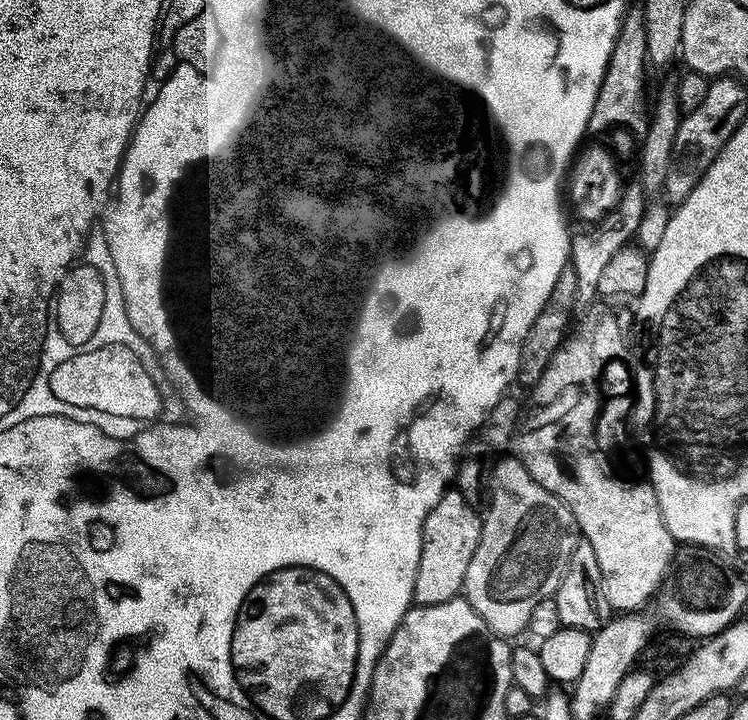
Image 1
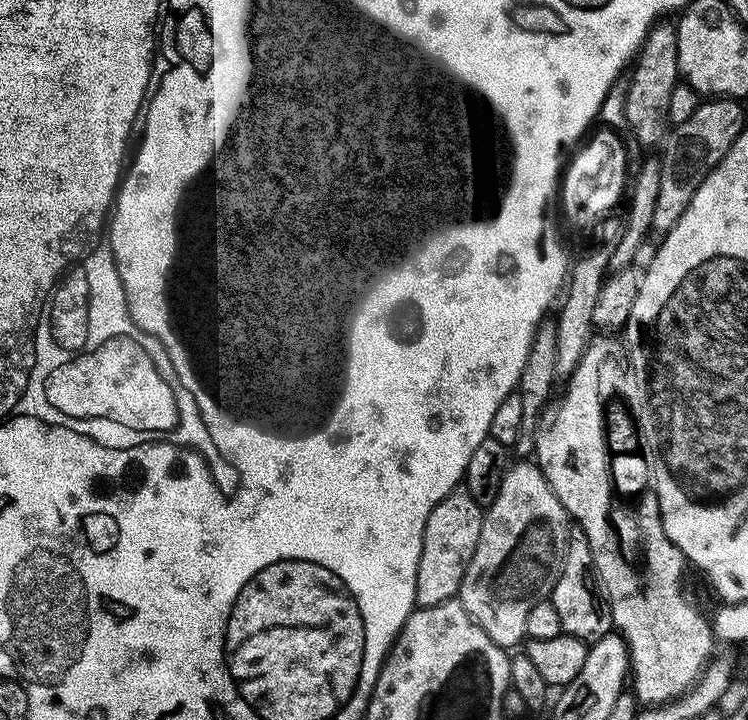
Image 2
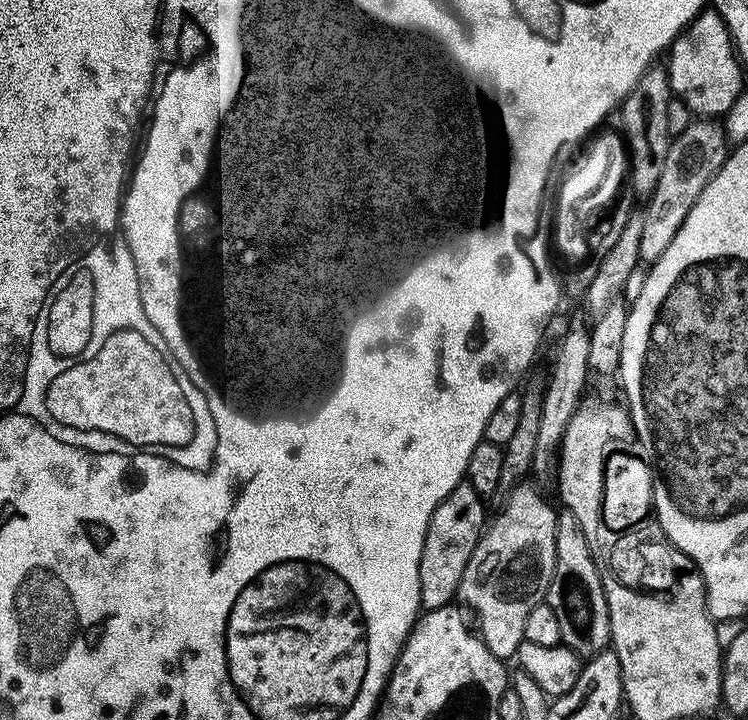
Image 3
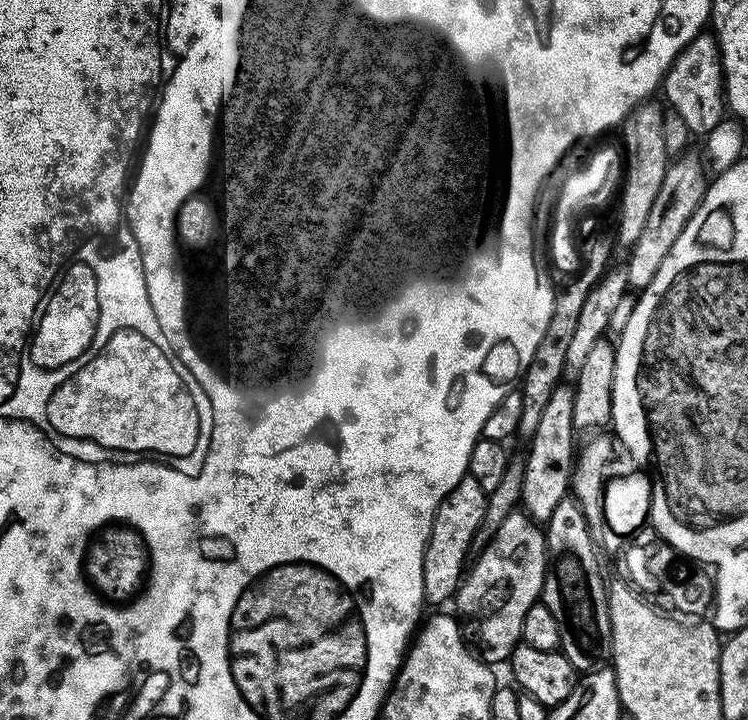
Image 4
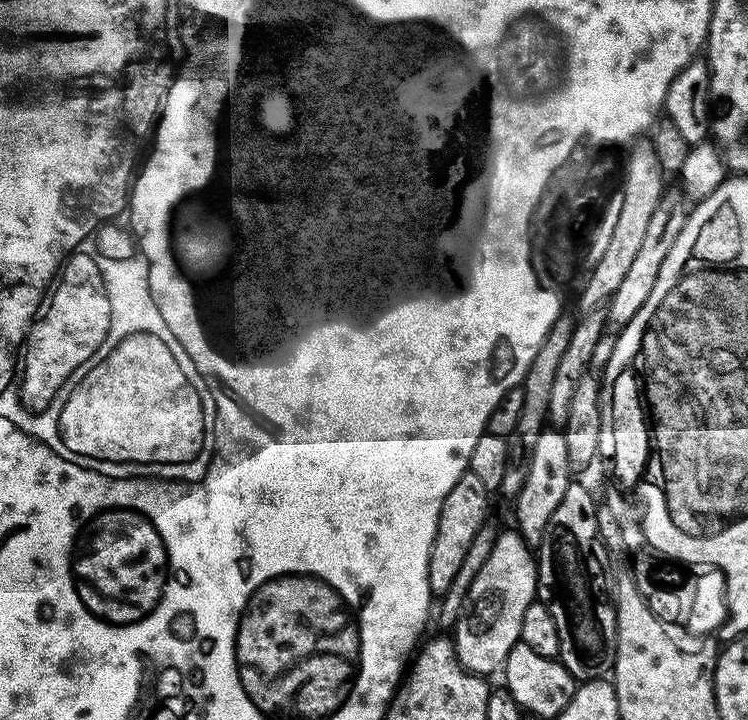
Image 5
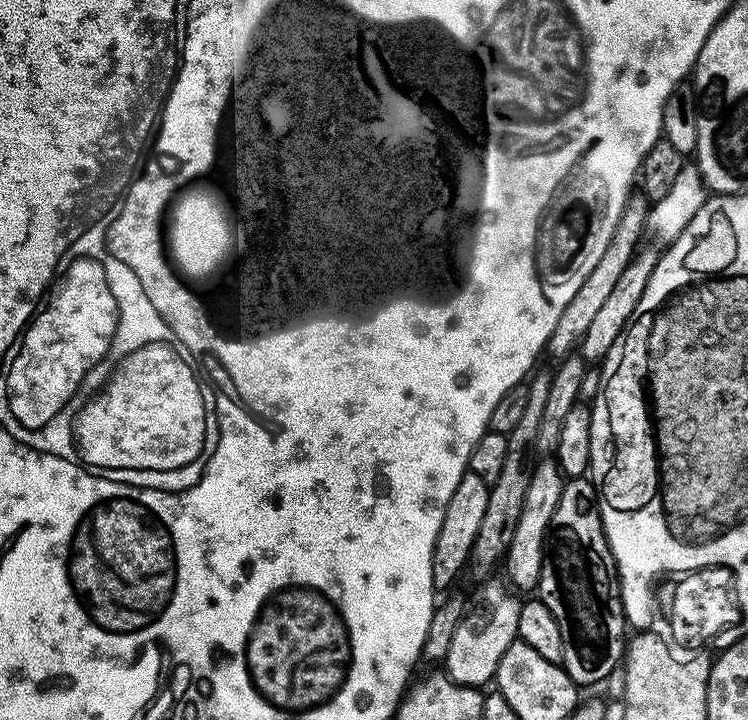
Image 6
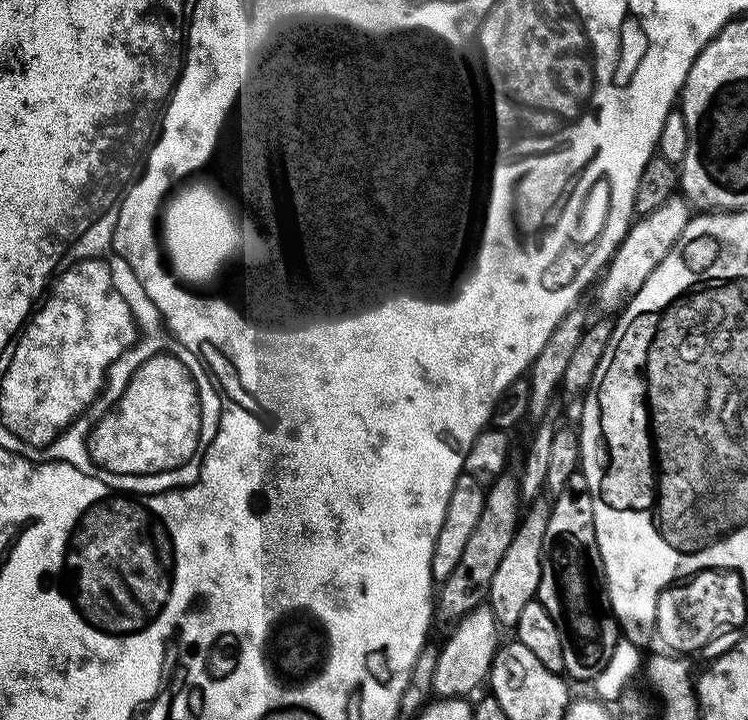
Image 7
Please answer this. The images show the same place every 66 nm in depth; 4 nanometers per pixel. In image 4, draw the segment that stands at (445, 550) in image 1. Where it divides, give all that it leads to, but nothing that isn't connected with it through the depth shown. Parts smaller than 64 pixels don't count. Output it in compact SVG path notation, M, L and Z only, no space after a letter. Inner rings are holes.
M467 474L461 478L458 486L454 486L454 490L450 490L450 494L446 494L446 498L442 498L432 519L432 529L422 558L422 590L429 605L444 604L447 600L449 603L460 591L460 582L466 575L466 565L470 560L474 530L478 530L487 505L488 493Z

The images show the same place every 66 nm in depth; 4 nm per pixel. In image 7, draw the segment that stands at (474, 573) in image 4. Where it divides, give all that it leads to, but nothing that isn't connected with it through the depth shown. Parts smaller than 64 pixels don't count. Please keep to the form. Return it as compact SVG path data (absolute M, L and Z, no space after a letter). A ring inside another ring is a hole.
M479 606L465 613L456 621L448 641L440 648L436 656L436 669L432 672L432 688L440 698L464 698L480 683L489 679L492 660L496 657L496 649L501 643L501 625L496 622L496 615L491 607Z

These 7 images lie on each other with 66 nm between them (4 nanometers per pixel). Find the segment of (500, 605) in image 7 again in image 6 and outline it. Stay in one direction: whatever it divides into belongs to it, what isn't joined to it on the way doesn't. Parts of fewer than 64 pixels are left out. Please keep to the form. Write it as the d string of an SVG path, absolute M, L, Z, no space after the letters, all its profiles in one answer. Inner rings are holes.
M544 458L541 464L531 469L528 485L526 486L526 498L522 502L522 512L518 514L518 526L514 530L514 538L508 547L506 565L508 564L508 576L511 587L535 589L540 582L540 567L544 557L544 536L548 533L550 518L558 506L558 498L562 498L565 477L560 471L555 459Z

